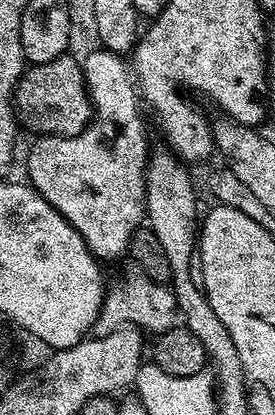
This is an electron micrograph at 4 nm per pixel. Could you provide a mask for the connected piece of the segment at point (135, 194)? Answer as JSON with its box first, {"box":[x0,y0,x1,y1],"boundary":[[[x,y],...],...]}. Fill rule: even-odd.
{"box":[28,47,151,259],"boundary":[[[97,47],[94,53],[89,53],[83,57],[85,87],[89,91],[89,100],[93,107],[92,121],[82,133],[74,137],[38,136],[36,138],[37,149],[33,149],[29,153],[28,184],[32,185],[39,195],[43,195],[47,199],[47,203],[51,203],[51,207],[55,207],[55,211],[59,211],[59,215],[63,215],[63,219],[67,219],[67,223],[71,223],[71,227],[75,227],[81,232],[81,238],[85,240],[90,252],[97,259],[117,257],[120,253],[124,254],[129,248],[131,235],[139,228],[145,217],[145,171],[146,162],[151,157],[151,150],[149,151],[149,137],[145,134],[145,121],[141,118],[141,105],[137,102],[137,89],[133,86],[133,77],[129,74],[128,67],[125,66],[125,60],[124,56],[111,53],[104,47]]]}

